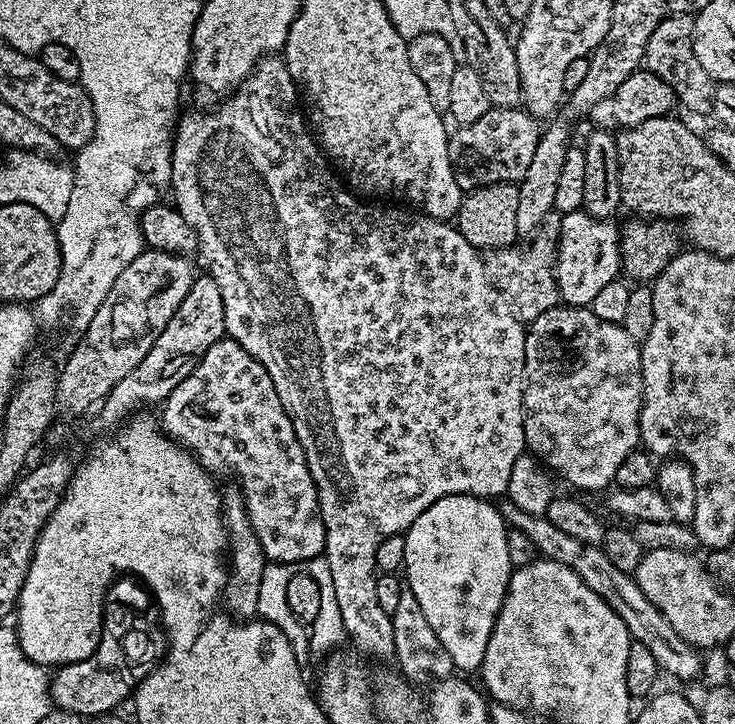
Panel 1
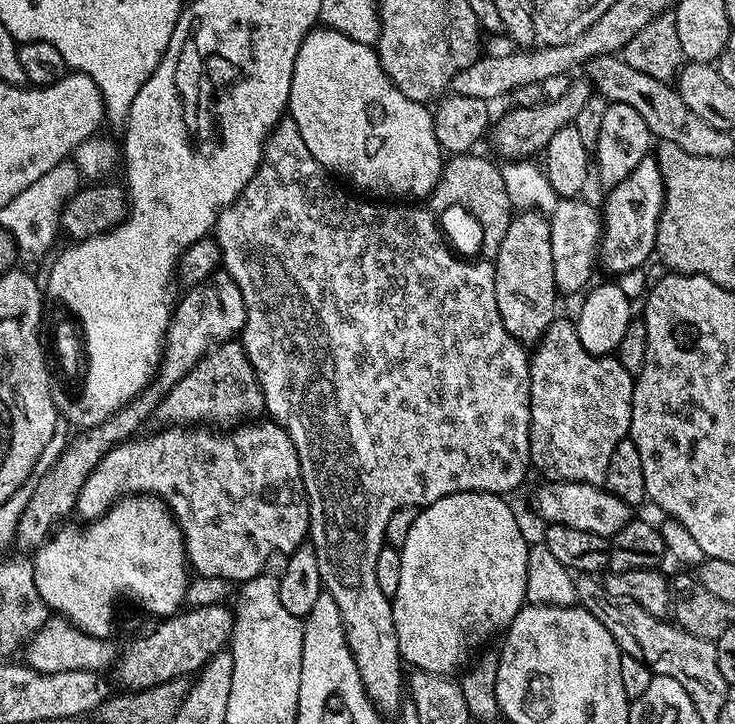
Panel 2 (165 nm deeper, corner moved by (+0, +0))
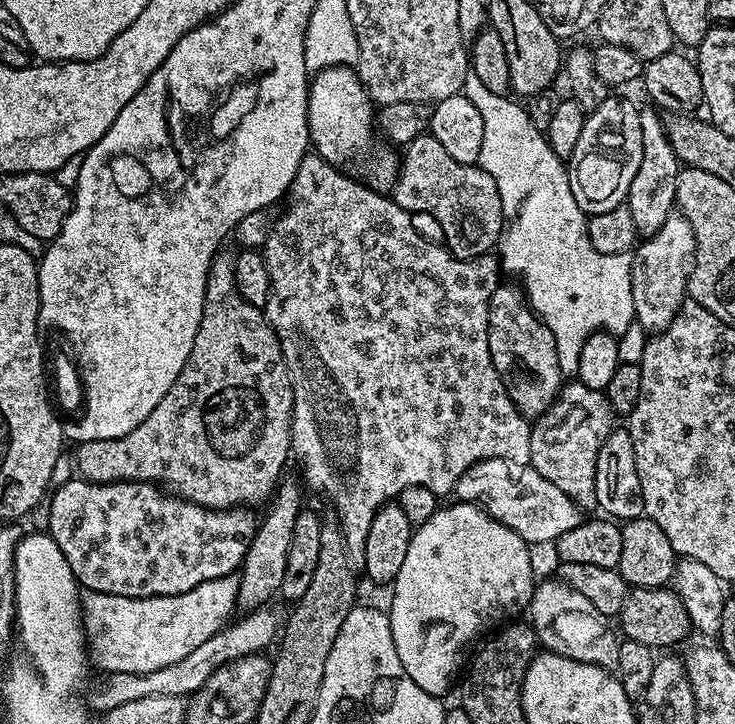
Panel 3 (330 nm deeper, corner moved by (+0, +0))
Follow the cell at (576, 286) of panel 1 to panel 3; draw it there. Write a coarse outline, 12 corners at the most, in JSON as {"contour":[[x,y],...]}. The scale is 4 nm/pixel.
{"contour":[[640,108],[642,162],[626,201],[644,238],[676,208],[682,162],[665,117]]}

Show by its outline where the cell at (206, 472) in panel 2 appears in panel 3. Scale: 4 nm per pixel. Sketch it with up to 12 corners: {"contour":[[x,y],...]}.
{"contour":[[75,479],[46,532],[77,584],[122,598],[233,575],[248,506]]}

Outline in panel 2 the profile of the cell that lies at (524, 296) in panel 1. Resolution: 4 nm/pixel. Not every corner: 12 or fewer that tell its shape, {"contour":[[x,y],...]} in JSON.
{"contour":[[584,198],[550,210],[557,293],[583,293],[597,267],[601,213]]}

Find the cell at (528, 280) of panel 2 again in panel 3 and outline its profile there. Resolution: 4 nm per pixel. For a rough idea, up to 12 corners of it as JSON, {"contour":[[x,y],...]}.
{"contour":[[519,283],[488,303],[490,358],[521,416],[562,387],[558,346]]}

